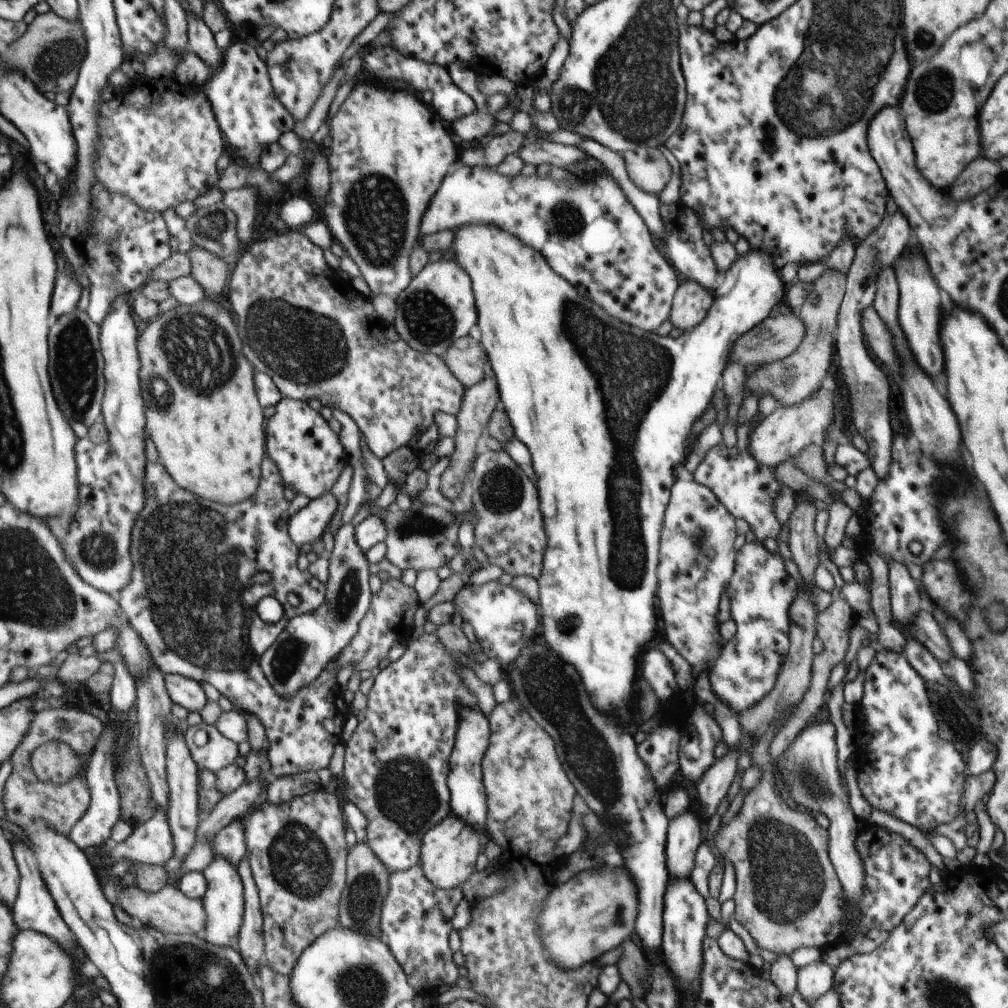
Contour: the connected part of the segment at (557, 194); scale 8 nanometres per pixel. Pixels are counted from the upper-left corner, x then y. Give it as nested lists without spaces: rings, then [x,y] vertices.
[[[458,164],[451,173],[448,173],[441,186],[438,188],[435,196],[435,202],[431,202],[431,212],[427,212],[427,216],[423,216],[420,226],[420,237],[423,235],[430,235],[439,231],[451,229],[452,231],[459,227],[465,227],[466,224],[471,222],[479,223],[485,222],[485,224],[493,224],[497,228],[507,230],[517,236],[519,240],[523,240],[523,244],[531,246],[531,248],[539,248],[539,252],[543,252],[543,256],[547,256],[547,264],[551,264],[551,268],[555,268],[555,272],[559,272],[559,276],[563,276],[563,280],[571,280],[571,286],[573,288],[579,288],[579,292],[583,292],[583,297],[586,297],[590,301],[599,305],[599,308],[603,309],[603,312],[609,313],[612,317],[615,317],[618,321],[631,325],[632,327],[643,329],[644,331],[651,332],[655,330],[663,320],[667,320],[667,314],[669,312],[669,306],[673,306],[673,298],[677,293],[677,276],[673,272],[673,268],[667,264],[667,260],[659,254],[659,250],[655,248],[653,240],[651,240],[650,229],[647,228],[647,224],[643,224],[643,219],[639,218],[638,211],[634,208],[634,205],[627,200],[626,194],[619,188],[618,182],[606,173],[599,174],[591,180],[582,180],[574,183],[568,183],[567,181],[557,181],[547,177],[540,177],[537,175],[523,176],[504,176],[497,173],[494,169],[487,167],[470,167],[463,164]]]

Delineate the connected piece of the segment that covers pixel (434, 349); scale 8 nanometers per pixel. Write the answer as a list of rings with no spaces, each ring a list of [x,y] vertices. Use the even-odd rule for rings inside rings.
[[[439,259],[427,264],[395,296],[393,326],[400,339],[413,350],[442,357],[455,340],[475,324],[475,302],[467,274],[453,260]]]

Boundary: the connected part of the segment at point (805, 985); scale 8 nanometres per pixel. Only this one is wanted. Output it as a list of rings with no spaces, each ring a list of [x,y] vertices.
[[[820,958],[796,970],[796,990],[803,1000],[814,1006],[824,992],[832,987],[833,969]]]

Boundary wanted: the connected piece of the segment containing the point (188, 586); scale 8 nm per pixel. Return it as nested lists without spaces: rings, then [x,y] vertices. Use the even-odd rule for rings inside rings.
[[[267,457],[263,461],[263,480],[259,485],[258,491],[255,492],[249,500],[245,500],[243,504],[235,504],[235,506],[223,506],[223,504],[217,504],[212,500],[205,500],[205,498],[199,498],[187,490],[183,490],[181,486],[175,484],[176,480],[169,476],[170,472],[167,467],[161,463],[161,461],[148,462],[145,483],[146,490],[146,506],[140,515],[138,516],[138,522],[134,526],[133,544],[130,548],[132,559],[136,568],[133,568],[133,574],[131,582],[124,588],[121,594],[118,595],[119,602],[121,603],[124,614],[130,620],[130,623],[135,627],[135,630],[143,637],[143,640],[147,643],[149,648],[152,648],[152,655],[156,660],[156,666],[163,673],[171,673],[174,675],[183,675],[200,683],[207,682],[214,685],[214,688],[223,696],[225,696],[239,711],[246,711],[251,715],[256,715],[257,718],[263,723],[263,726],[267,729],[267,736],[269,742],[268,748],[268,760],[269,768],[272,771],[273,779],[280,779],[281,777],[295,776],[302,772],[319,772],[330,766],[332,761],[335,747],[338,744],[345,744],[344,740],[344,728],[346,722],[350,718],[353,712],[353,707],[349,705],[349,702],[345,699],[343,690],[340,687],[338,681],[338,662],[333,660],[328,664],[328,667],[323,670],[317,680],[314,680],[311,684],[300,688],[295,695],[290,697],[281,696],[275,688],[273,688],[272,682],[265,676],[262,669],[260,660],[265,651],[277,640],[277,637],[287,628],[292,618],[296,616],[307,614],[309,612],[316,611],[325,601],[328,591],[328,585],[319,577],[313,576],[311,571],[301,570],[298,565],[298,558],[300,555],[300,546],[293,540],[291,533],[289,532],[289,521],[291,520],[291,504],[290,501],[285,498],[285,485],[282,479],[277,463],[271,458]],[[259,572],[266,572],[271,580],[267,583],[255,582],[255,576]],[[266,596],[274,596],[279,599],[279,602],[283,603],[284,615],[283,620],[276,623],[266,623],[257,610],[257,603]]]

